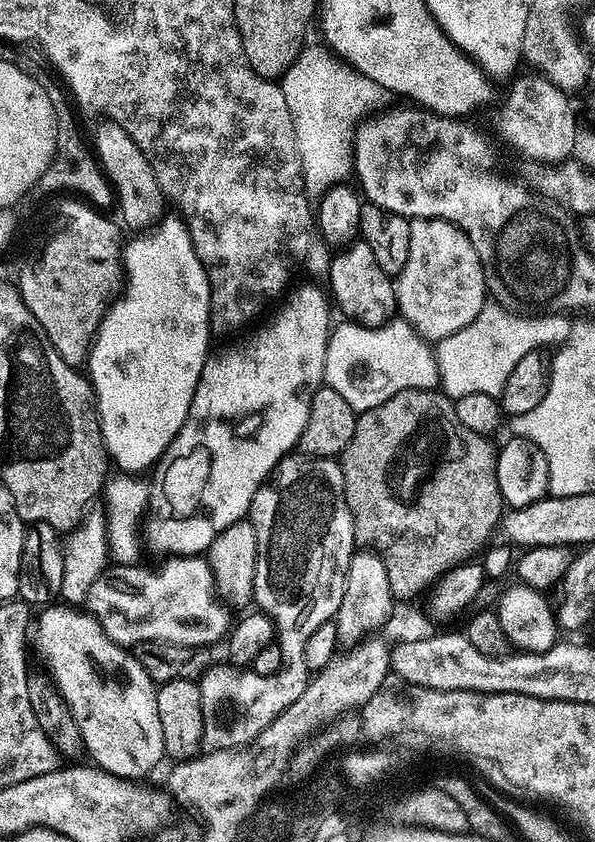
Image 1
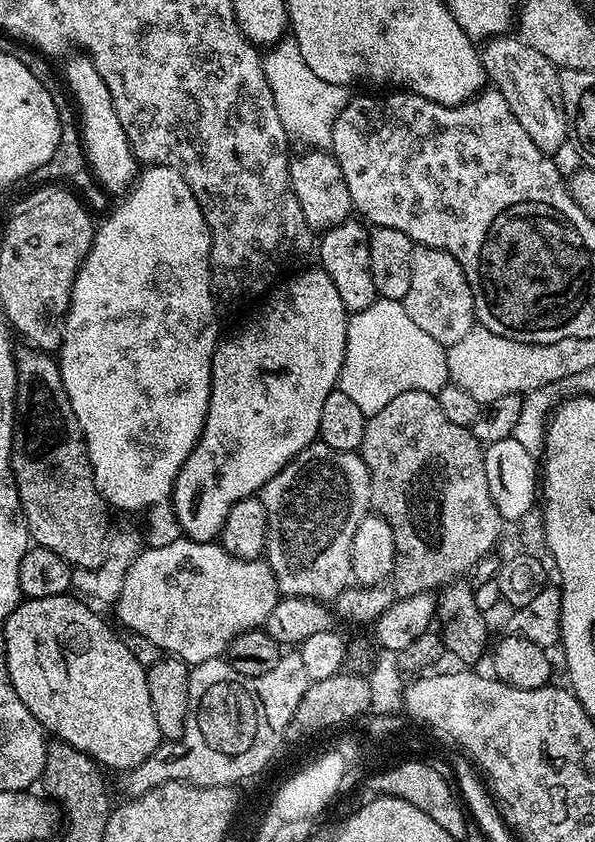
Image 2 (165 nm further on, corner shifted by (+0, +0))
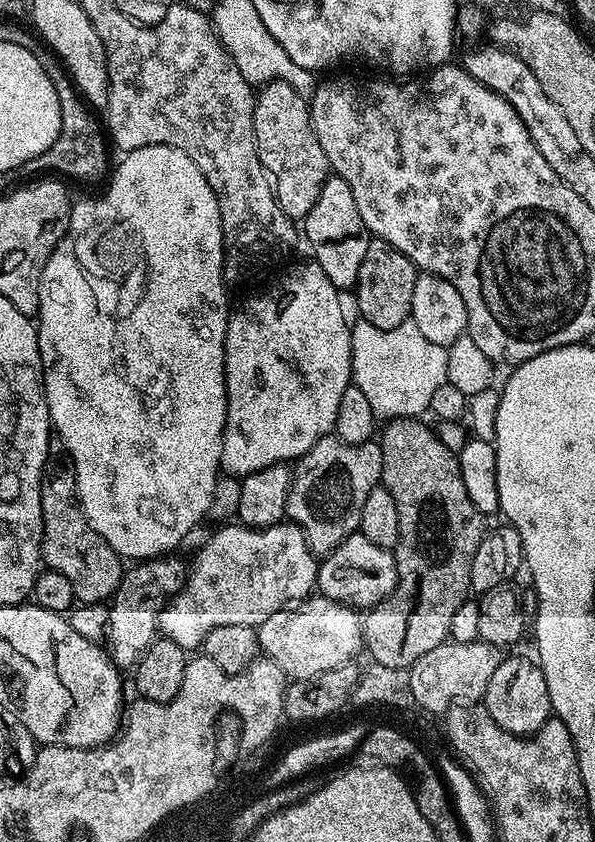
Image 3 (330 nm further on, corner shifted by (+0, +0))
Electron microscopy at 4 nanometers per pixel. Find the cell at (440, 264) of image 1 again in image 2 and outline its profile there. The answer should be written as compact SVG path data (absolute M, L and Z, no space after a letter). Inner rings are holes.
M413 247L410 254L410 290L406 290L402 303L412 321L426 330L434 342L445 346L466 338L476 324L470 282L466 282L466 274L458 258L441 248Z

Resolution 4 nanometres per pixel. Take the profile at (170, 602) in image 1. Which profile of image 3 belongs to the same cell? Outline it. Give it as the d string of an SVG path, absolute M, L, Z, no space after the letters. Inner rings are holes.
M228 522L217 528L197 550L192 564L190 560L180 591L160 612L159 631L187 650L199 649L206 634L218 626L256 628L270 614L311 597L316 588L318 560L296 524L245 528L239 522Z

